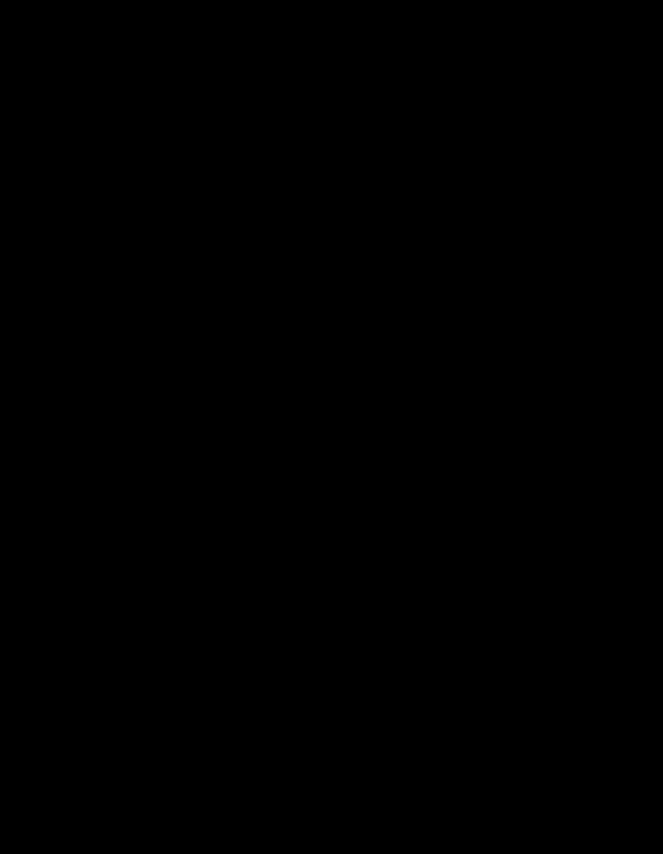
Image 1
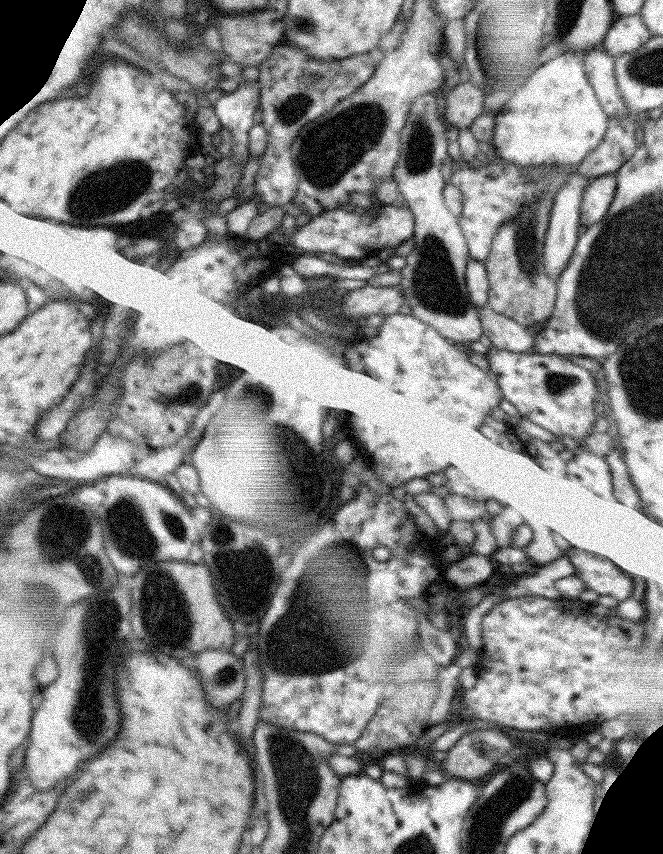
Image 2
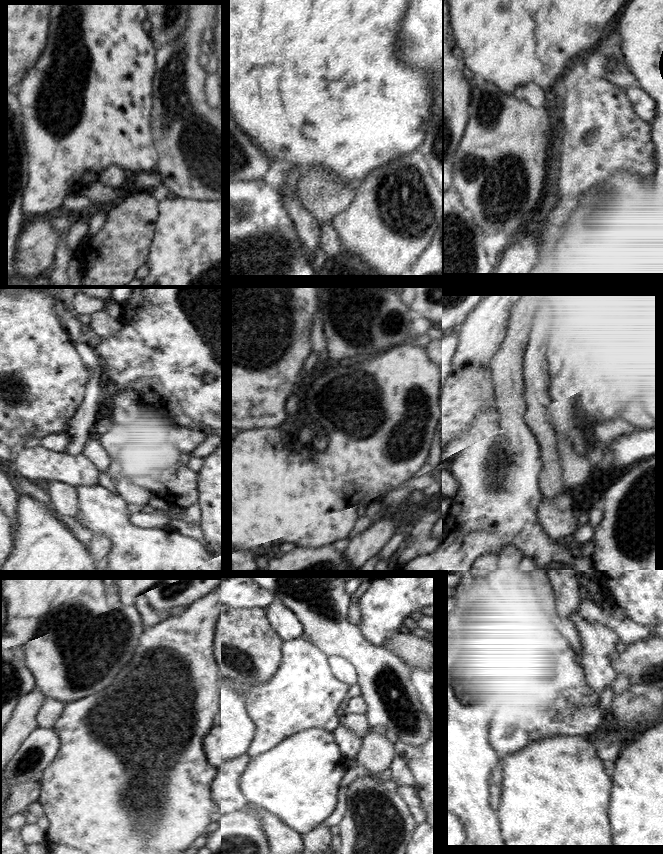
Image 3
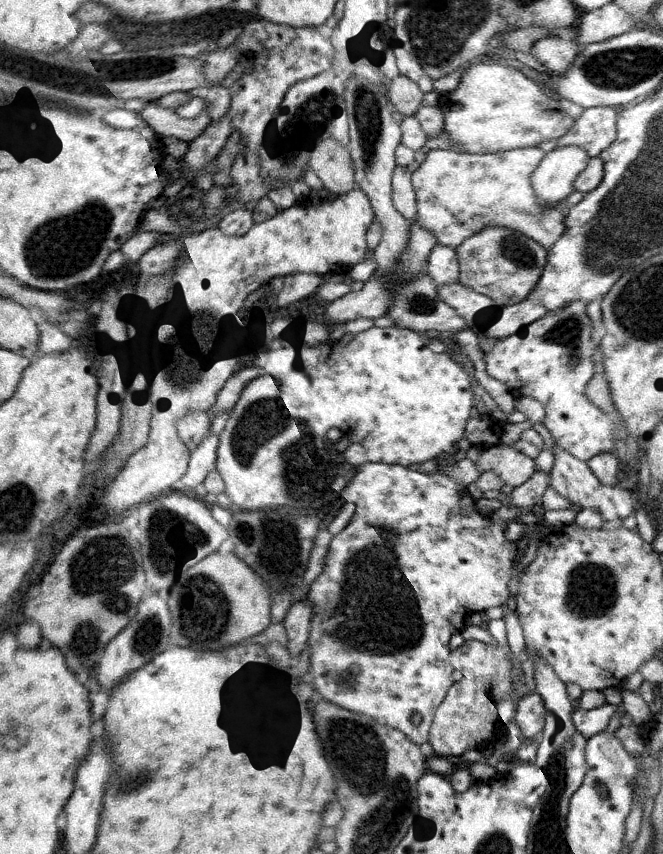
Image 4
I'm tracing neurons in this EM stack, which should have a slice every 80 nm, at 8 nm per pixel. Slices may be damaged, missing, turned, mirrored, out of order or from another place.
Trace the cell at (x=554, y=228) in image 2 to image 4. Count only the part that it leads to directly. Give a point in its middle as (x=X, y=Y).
(x=554, y=177)

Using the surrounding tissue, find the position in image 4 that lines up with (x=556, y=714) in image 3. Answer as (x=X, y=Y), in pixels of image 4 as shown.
(x=271, y=50)

